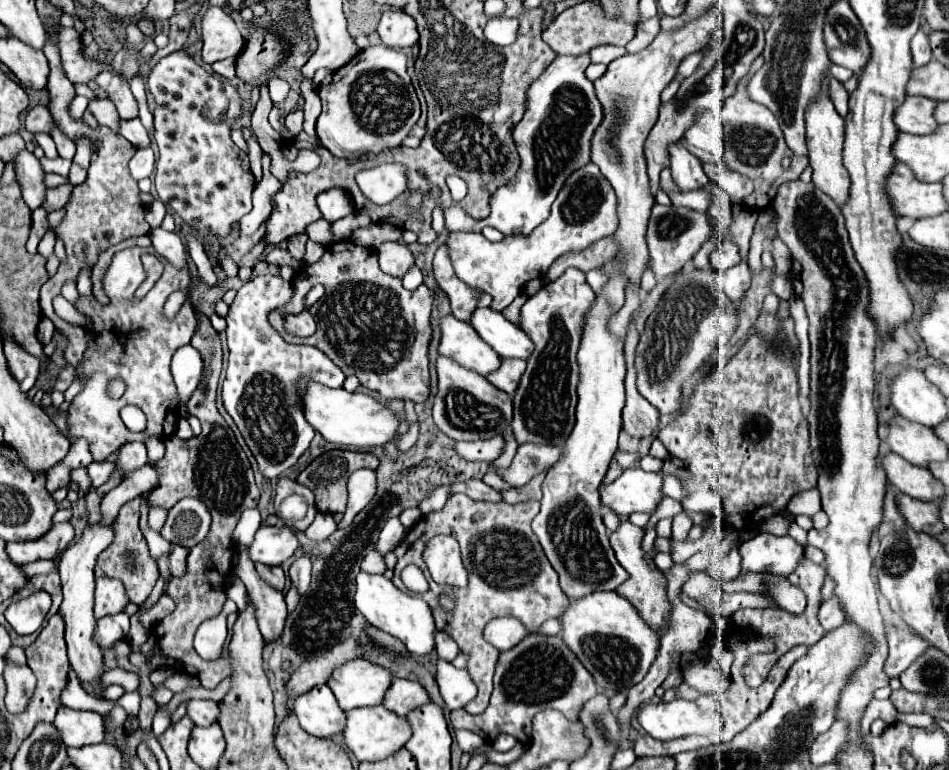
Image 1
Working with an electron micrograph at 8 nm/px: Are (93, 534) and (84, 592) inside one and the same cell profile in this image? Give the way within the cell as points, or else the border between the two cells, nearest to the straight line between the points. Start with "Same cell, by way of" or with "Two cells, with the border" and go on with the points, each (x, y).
Same cell, by way of (81, 589)

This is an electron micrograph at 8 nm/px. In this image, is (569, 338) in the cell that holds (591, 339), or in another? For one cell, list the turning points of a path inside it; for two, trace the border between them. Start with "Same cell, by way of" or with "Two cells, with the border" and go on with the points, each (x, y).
Two cells, with the border (577, 393), (579, 373), (576, 355), (580, 348), (586, 313), (590, 310), (590, 305), (592, 305), (595, 299), (594, 290), (588, 285)

